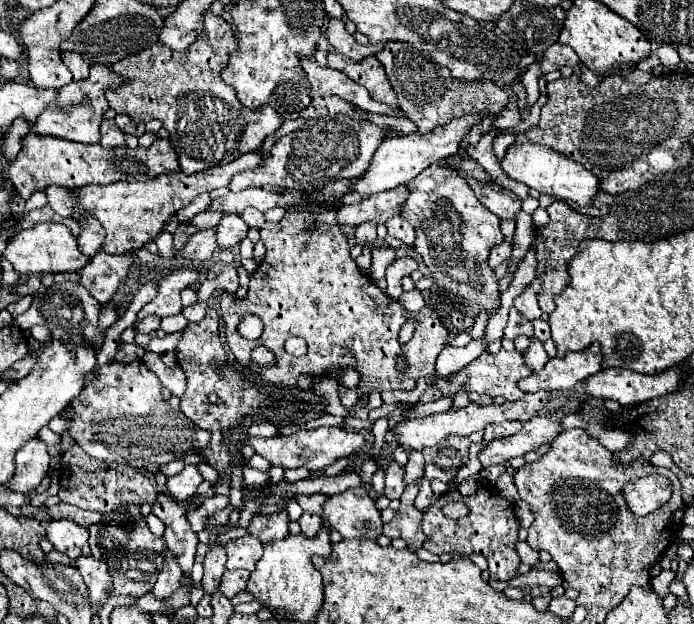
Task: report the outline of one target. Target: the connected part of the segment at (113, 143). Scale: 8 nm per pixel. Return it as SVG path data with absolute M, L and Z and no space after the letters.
M102 120L100 132L102 132L100 144L104 148L116 148L116 146L124 144L124 134L122 134L122 130L118 130L118 126L114 124L114 120Z

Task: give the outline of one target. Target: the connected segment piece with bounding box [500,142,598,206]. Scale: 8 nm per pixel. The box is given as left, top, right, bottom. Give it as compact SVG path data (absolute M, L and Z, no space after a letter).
M514 142L506 150L500 166L510 178L526 184L528 188L536 188L540 194L568 198L576 206L590 206L590 200L598 194L598 178L594 178L594 174L590 174L582 164L566 158L564 154L552 150L550 146L532 142Z

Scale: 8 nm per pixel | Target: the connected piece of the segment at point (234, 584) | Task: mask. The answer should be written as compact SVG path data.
M226 570L222 574L222 580L220 580L220 592L228 598L236 596L238 592L242 592L246 588L246 580L248 580L250 572L248 570Z

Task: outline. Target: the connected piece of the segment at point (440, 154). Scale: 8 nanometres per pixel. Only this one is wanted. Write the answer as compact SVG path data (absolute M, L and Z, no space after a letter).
M470 114L470 116L454 118L446 126L436 126L428 134L414 132L414 134L408 134L408 136L388 136L386 142L382 142L378 146L378 150L374 154L374 160L372 160L372 164L368 168L368 172L362 174L362 178L352 186L352 190L354 192L360 192L366 198L366 196L372 196L372 194L378 194L378 192L386 192L386 190L392 190L394 186L400 186L400 184L406 184L406 182L414 180L430 164L440 162L440 160L444 160L448 156L458 154L458 146L462 142L462 138L480 120L482 120L482 116Z

